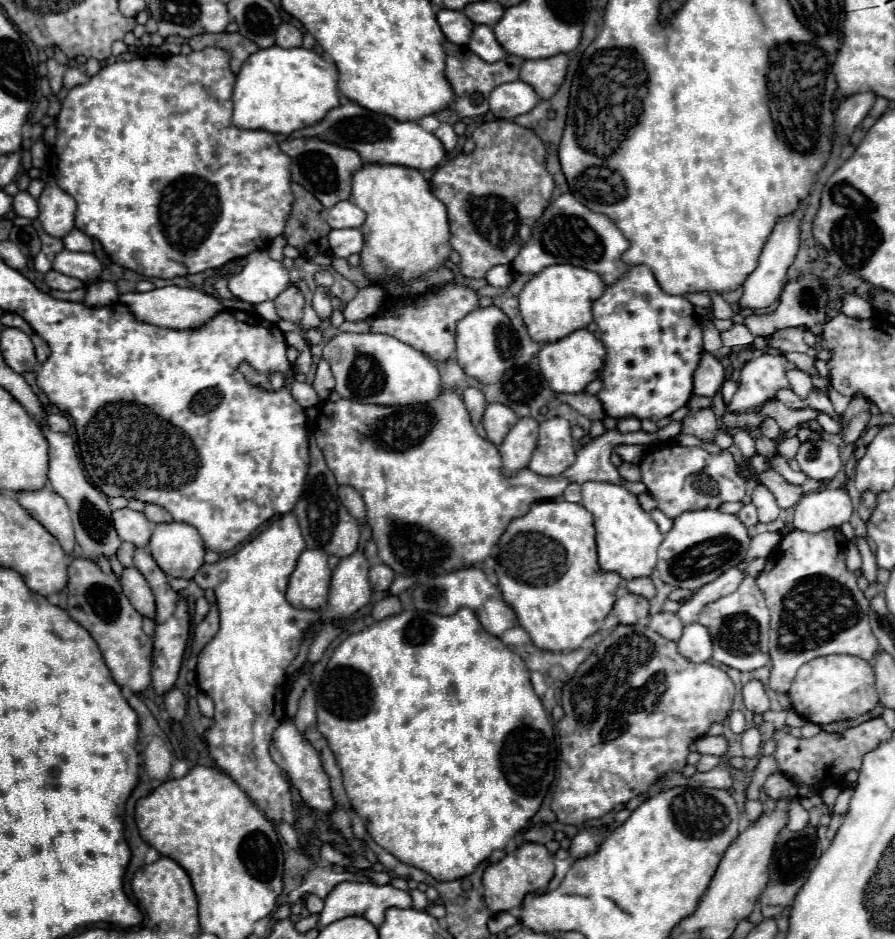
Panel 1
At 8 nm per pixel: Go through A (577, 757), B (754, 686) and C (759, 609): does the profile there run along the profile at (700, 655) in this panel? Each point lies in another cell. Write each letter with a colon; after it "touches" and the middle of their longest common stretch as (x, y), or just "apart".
A: touches (686, 657)
B: apart
C: touches (709, 636)

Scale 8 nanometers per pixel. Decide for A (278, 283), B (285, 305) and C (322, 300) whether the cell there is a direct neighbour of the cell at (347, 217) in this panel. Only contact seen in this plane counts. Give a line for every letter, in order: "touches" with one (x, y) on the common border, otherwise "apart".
A: apart
B: apart
C: apart

